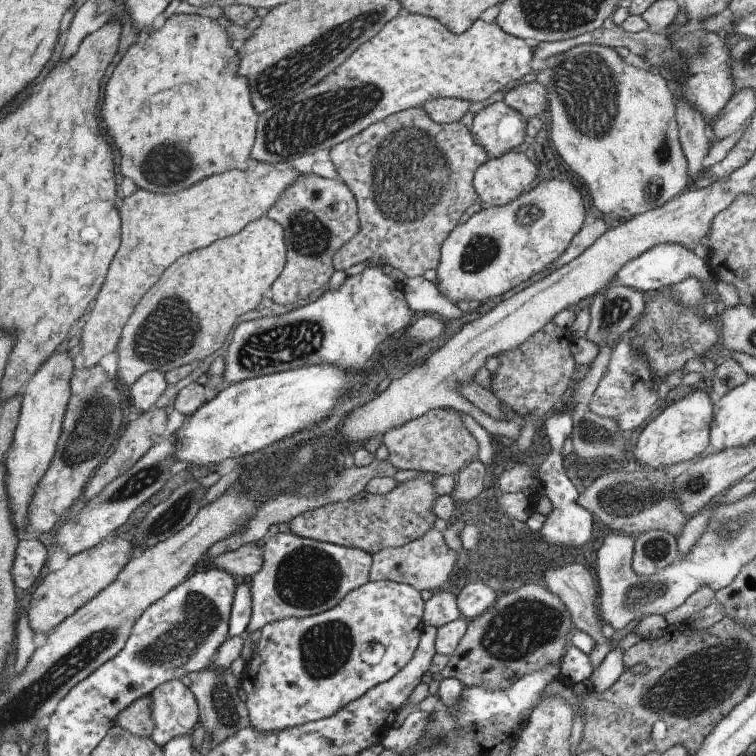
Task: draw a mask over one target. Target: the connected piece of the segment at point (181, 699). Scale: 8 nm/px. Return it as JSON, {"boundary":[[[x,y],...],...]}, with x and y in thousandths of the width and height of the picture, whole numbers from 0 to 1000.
{"boundary":[[[238,898],[218,901],[208,906],[194,919],[198,931],[200,952],[202,964],[200,966],[200,979],[212,989],[217,988],[222,980],[242,970],[253,970],[257,960],[263,954],[263,938],[257,918],[241,905]]]}

